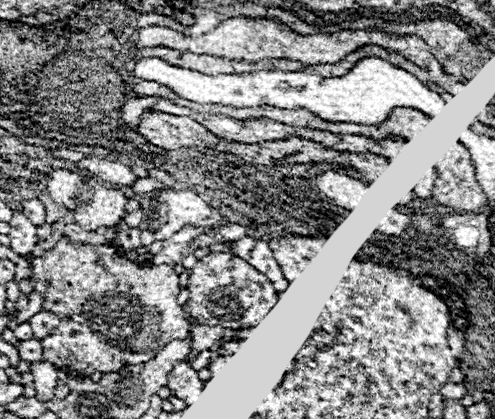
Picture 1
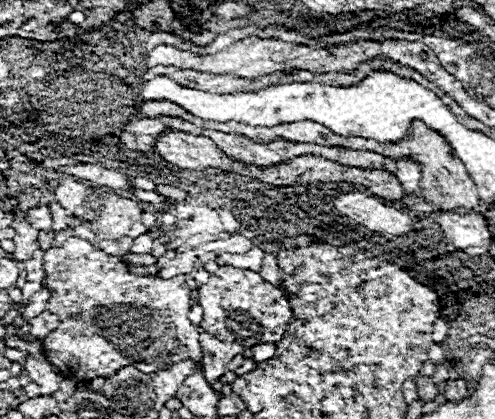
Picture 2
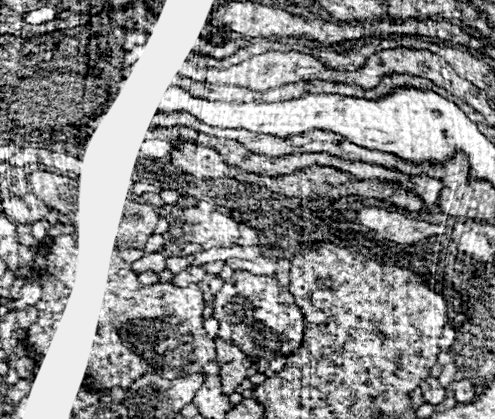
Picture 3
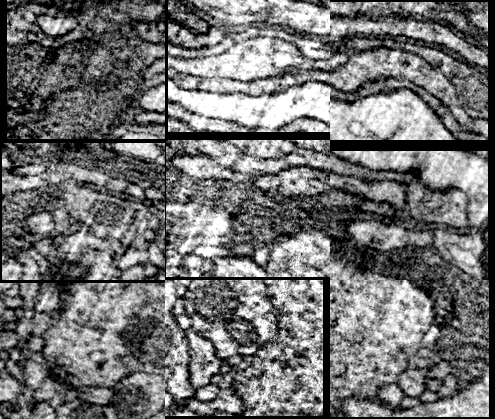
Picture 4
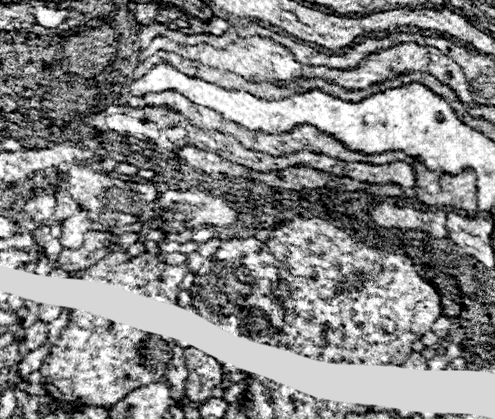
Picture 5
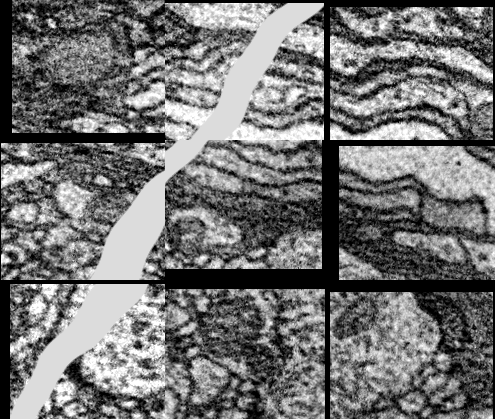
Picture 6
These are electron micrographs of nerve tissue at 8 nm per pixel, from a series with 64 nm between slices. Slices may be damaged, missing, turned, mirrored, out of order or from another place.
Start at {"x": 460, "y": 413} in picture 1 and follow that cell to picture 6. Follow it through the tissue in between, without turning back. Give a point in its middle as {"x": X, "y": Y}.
{"x": 415, "y": 403}

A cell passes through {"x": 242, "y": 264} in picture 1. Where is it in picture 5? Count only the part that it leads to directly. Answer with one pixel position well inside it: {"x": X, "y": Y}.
{"x": 239, "y": 288}

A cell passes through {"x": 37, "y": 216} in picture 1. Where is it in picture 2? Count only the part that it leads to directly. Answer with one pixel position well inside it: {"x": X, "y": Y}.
{"x": 40, "y": 216}

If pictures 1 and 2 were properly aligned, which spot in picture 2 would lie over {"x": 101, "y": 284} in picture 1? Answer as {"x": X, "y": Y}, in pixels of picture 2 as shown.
{"x": 106, "y": 289}

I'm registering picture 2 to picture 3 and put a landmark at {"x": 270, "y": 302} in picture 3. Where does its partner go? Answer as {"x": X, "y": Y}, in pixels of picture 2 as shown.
{"x": 252, "y": 295}

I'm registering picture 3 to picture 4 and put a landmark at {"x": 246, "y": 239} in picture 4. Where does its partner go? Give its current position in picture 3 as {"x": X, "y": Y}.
{"x": 261, "y": 248}

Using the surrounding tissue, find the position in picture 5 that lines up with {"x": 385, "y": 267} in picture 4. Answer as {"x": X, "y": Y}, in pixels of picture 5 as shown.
{"x": 394, "y": 246}

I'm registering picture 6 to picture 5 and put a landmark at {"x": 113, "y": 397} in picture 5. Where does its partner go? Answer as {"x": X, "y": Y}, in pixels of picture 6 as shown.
{"x": 139, "y": 392}

